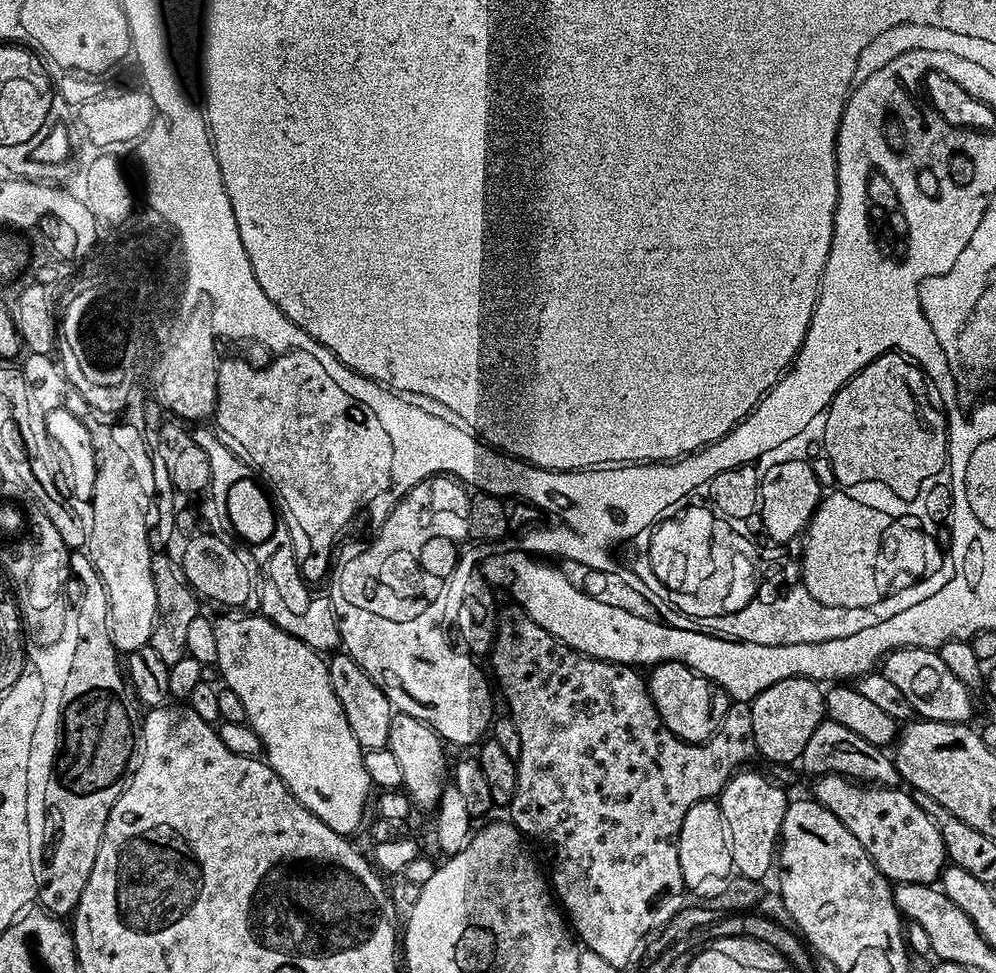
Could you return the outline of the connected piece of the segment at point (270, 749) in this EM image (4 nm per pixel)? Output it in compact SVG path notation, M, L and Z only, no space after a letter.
M316 599L314 606L316 612L312 614L316 614L316 618L312 624L302 626L300 622L300 630L294 628L292 636L286 634L286 626L273 624L263 614L244 617L228 614L225 620L217 619L218 658L215 665L219 668L219 675L226 687L234 690L234 694L238 694L242 701L242 706L246 706L246 722L258 734L266 763L278 773L294 798L298 798L298 802L302 802L317 818L326 822L330 830L340 836L351 837L352 831L359 826L360 819L364 816L368 791L373 791L374 785L364 769L365 749L360 747L358 738L354 738L354 730L350 730L350 722L346 722L346 714L334 694L334 686L330 686L325 657L316 653L332 654L341 647L332 601L328 599L327 602L318 602Z

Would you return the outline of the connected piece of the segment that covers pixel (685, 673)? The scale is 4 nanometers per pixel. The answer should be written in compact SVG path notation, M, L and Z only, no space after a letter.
M663 660L647 673L646 683L652 696L654 706L662 718L664 725L673 732L679 740L691 744L701 744L709 740L718 730L722 719L722 690L712 680L707 680L693 668L687 668L678 660Z

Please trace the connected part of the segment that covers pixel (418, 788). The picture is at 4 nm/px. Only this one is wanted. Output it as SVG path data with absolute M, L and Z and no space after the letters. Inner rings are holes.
M393 711L387 747L394 758L398 758L398 766L402 766L403 791L417 809L431 813L446 791L444 775L448 772L448 756L444 753L445 741L423 720L405 712Z

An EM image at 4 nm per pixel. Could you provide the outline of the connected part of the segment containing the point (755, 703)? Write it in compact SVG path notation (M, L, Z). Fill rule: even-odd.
M791 676L774 682L762 690L750 702L754 718L754 738L756 751L765 756L772 764L793 764L799 761L806 742L814 735L814 730L826 719L824 710L824 692L817 681L807 676Z

